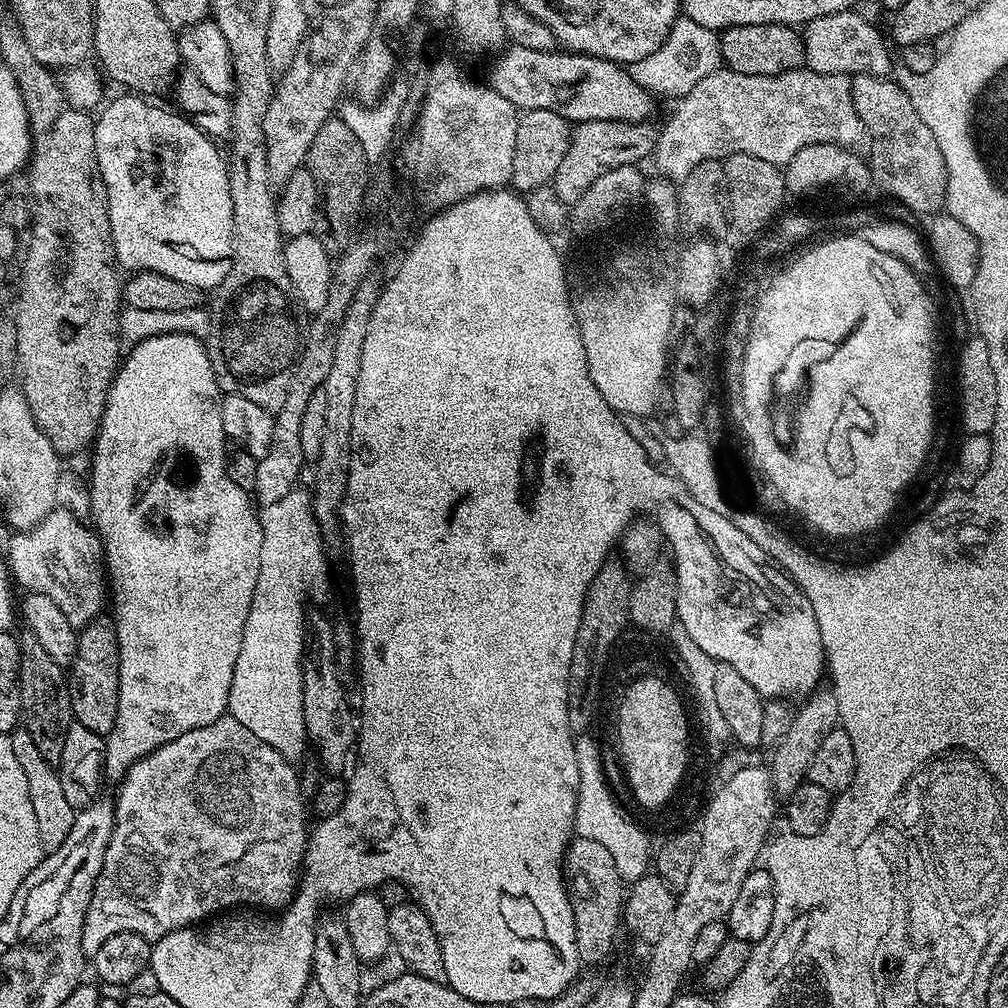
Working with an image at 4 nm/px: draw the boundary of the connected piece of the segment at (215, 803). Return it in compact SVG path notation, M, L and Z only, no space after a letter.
M227 714L219 716L214 722L210 722L210 726L202 726L198 730L190 730L190 734L182 734L182 738L174 738L174 742L166 742L158 750L154 750L142 757L138 762L134 762L134 766L130 766L130 770L124 775L124 779L119 781L118 788L120 788L120 793L114 796L114 807L116 810L114 814L114 830L110 834L110 842L106 846L106 858L102 862L102 870L98 874L98 882L94 886L94 894L90 898L90 906L86 910L86 922L82 926L82 950L85 957L91 958L94 954L98 954L98 949L102 946L102 942L106 942L106 938L110 938L119 932L142 934L148 941L155 942L161 940L166 934L170 934L174 930L199 925L209 918L215 917L225 910L235 909L237 906L255 906L260 910L272 910L268 908L283 910L287 908L296 895L298 881L302 875L304 850L308 847L308 838L310 835L310 823L308 824L307 818L304 817L304 810L306 814L306 796L304 800L304 792L300 789L300 780L296 777L296 772L292 768L295 768L293 761L282 758L282 754L278 754L278 750L274 750L274 746L266 746L266 742L262 742L262 738L257 738L251 730L246 730L246 726L242 726L242 722L238 722L233 716Z

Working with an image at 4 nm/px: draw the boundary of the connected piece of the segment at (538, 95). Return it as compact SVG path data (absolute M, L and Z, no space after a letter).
M517 44L505 47L505 49L504 53L501 51L495 57L497 60L493 62L492 69L488 72L486 83L489 88L492 88L498 94L502 94L502 98L506 98L506 102L510 102L518 110L523 110L524 112L529 112L530 110L554 110L554 114L562 114L562 118L566 118L569 122L575 122L577 125L588 123L591 120L621 120L624 123L636 124L640 121L647 121L651 117L652 100L654 101L653 93L648 92L639 82L633 80L632 73L627 67L615 64L612 60L603 60L597 56L584 56L580 52L567 50L553 50L550 52L546 50L526 50L526 46L518 46Z

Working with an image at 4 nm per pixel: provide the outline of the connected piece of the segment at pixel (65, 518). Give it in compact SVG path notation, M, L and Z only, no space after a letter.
M57 506L41 524L27 530L17 531L15 534L9 535L6 541L6 547L8 547L6 561L11 579L19 587L21 584L25 593L46 594L46 598L50 598L50 602L54 602L54 606L58 606L62 610L62 614L66 614L66 622L70 622L70 626L77 630L85 628L106 608L104 549L99 536L91 527L84 528L84 523L85 521L76 513Z

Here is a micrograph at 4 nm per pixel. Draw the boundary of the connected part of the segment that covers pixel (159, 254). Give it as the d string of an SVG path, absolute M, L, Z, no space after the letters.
M120 94L117 100L109 99L99 109L94 123L94 154L98 158L98 170L102 174L102 182L106 186L108 195L108 213L110 214L110 234L116 251L116 262L121 269L132 268L136 272L157 272L166 274L166 278L178 278L178 282L186 282L190 286L201 290L215 290L220 283L230 274L232 265L232 239L234 230L234 202L230 202L230 178L225 157L215 148L213 137L207 136L202 129L197 128L187 116L179 111L167 112L156 104L151 104L151 99L140 94Z

